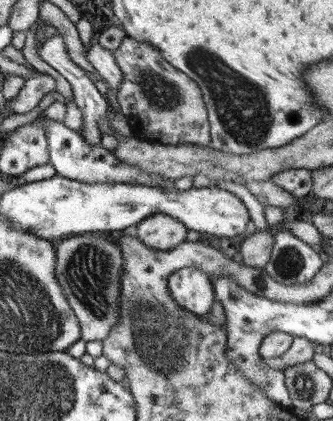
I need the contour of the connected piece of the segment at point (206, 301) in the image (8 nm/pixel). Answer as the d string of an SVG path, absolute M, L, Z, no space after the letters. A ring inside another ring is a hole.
M194 267L174 271L168 279L169 296L184 310L206 317L216 303L213 279Z

